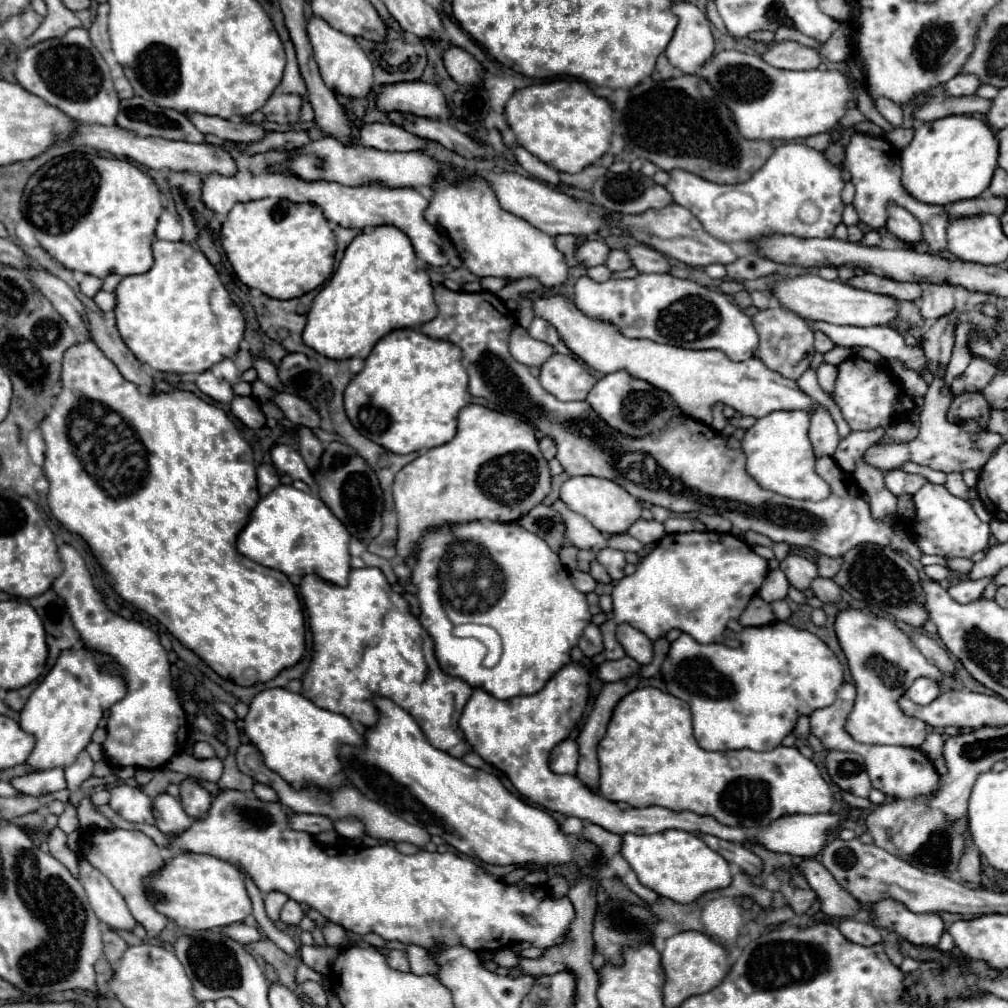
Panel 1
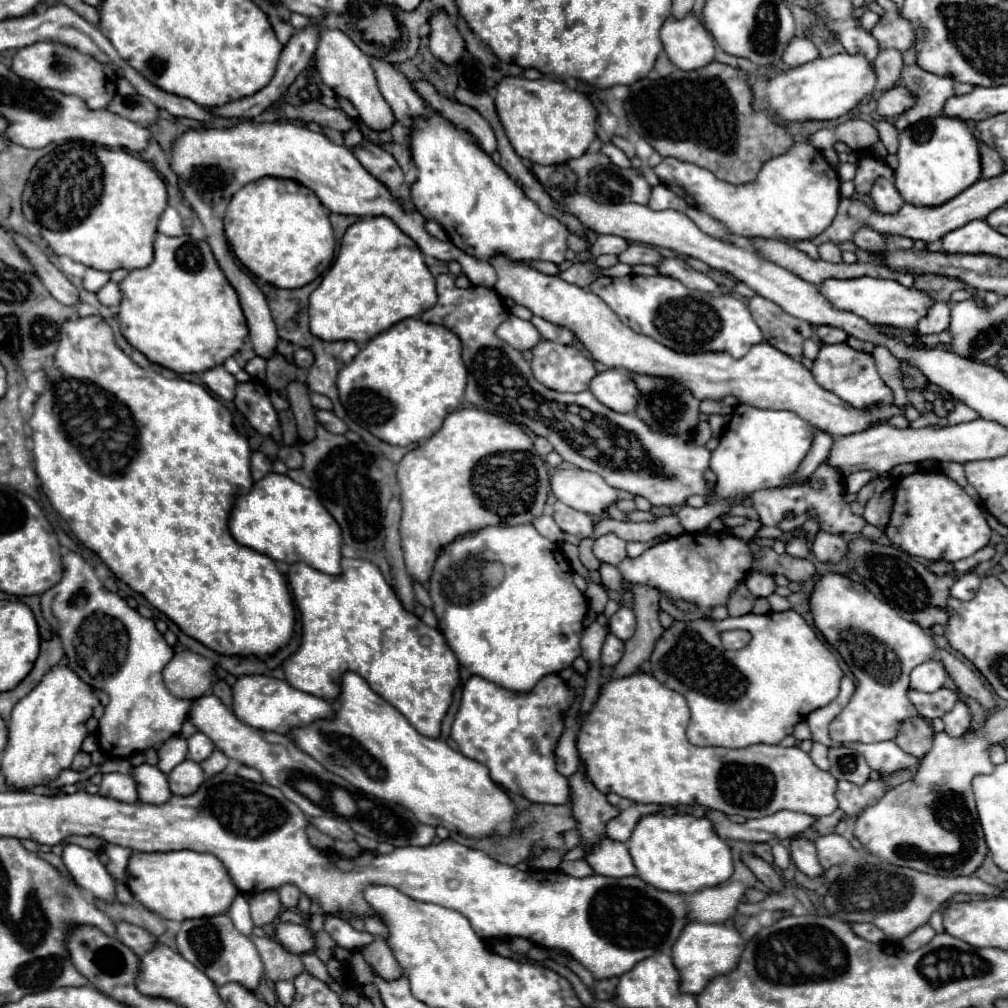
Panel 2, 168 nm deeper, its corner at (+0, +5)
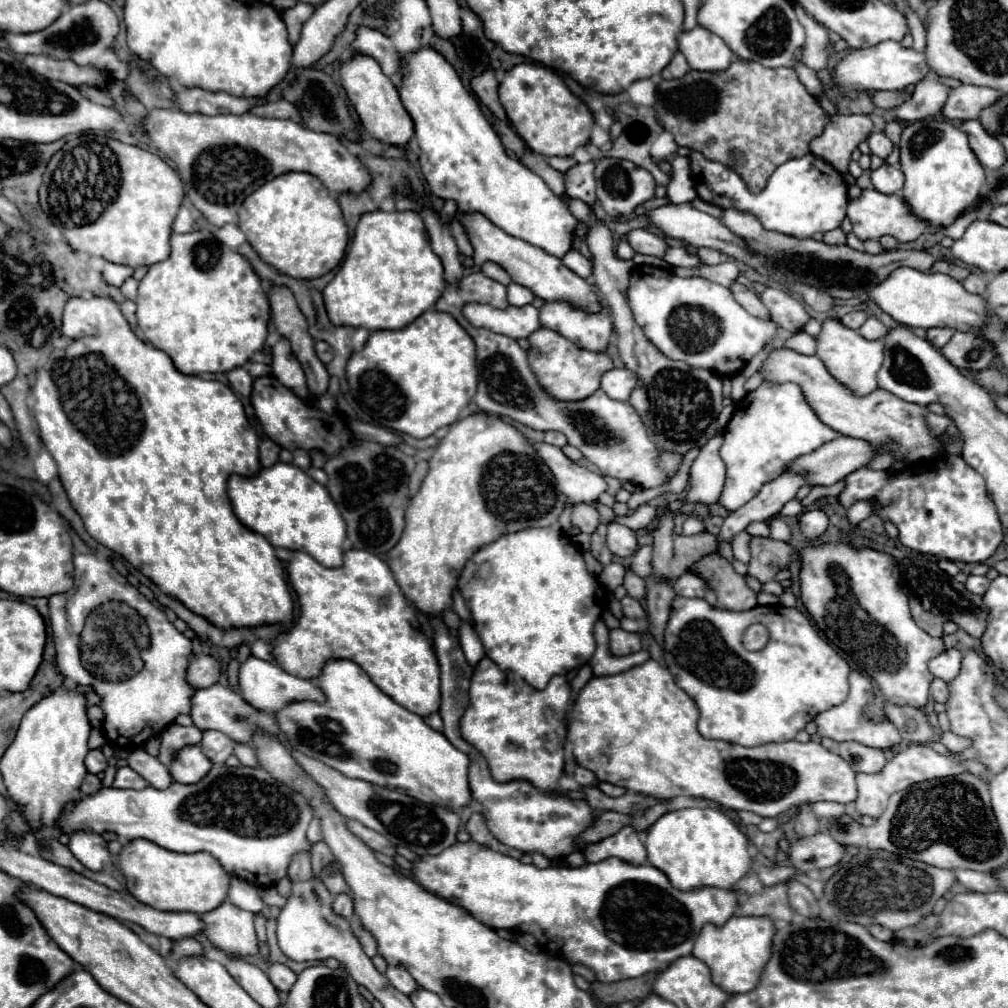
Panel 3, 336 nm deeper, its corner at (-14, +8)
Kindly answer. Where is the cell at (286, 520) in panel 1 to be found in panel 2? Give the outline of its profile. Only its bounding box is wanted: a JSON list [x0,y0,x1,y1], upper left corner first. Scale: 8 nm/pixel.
[229,472,343,574]

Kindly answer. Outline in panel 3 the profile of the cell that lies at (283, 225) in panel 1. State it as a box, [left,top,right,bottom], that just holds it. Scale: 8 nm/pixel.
[239,173,349,279]

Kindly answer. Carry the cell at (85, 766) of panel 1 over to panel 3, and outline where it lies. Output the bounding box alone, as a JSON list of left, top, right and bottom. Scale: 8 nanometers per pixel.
[85,749,107,773]

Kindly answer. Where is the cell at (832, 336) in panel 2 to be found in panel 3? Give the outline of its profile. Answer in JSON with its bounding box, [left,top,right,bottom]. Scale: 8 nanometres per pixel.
[841,311,869,329]

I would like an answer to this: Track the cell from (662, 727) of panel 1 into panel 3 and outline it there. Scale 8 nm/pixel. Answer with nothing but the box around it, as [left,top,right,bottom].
[567,659,855,817]

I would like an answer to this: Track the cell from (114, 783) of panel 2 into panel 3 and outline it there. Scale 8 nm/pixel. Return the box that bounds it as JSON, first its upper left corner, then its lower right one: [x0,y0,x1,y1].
[113,767,147,789]

